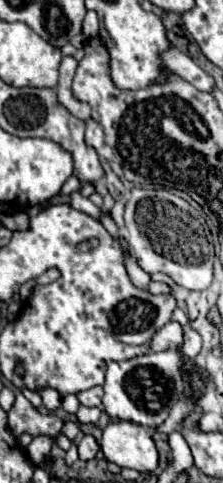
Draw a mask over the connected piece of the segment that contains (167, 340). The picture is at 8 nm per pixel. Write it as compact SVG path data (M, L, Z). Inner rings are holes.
M167 323L151 341L153 351L179 351L183 345L183 329L179 323Z

